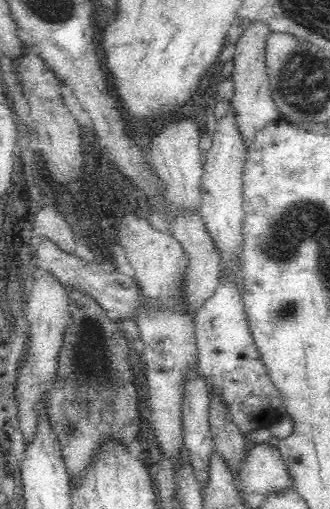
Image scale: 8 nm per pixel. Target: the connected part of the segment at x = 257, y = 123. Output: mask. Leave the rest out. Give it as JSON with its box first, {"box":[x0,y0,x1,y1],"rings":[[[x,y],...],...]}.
{"box":[230,20,282,151],"rings":[[[260,20],[251,21],[251,24],[244,28],[243,33],[235,42],[234,68],[231,73],[234,80],[234,97],[230,101],[230,107],[236,114],[236,124],[240,134],[244,136],[244,144],[246,151],[251,147],[251,143],[255,140],[256,134],[268,123],[282,119],[280,110],[276,107],[271,96],[268,74],[265,68],[264,51],[266,47],[266,39],[273,31],[270,30],[268,24],[260,22]]]}

